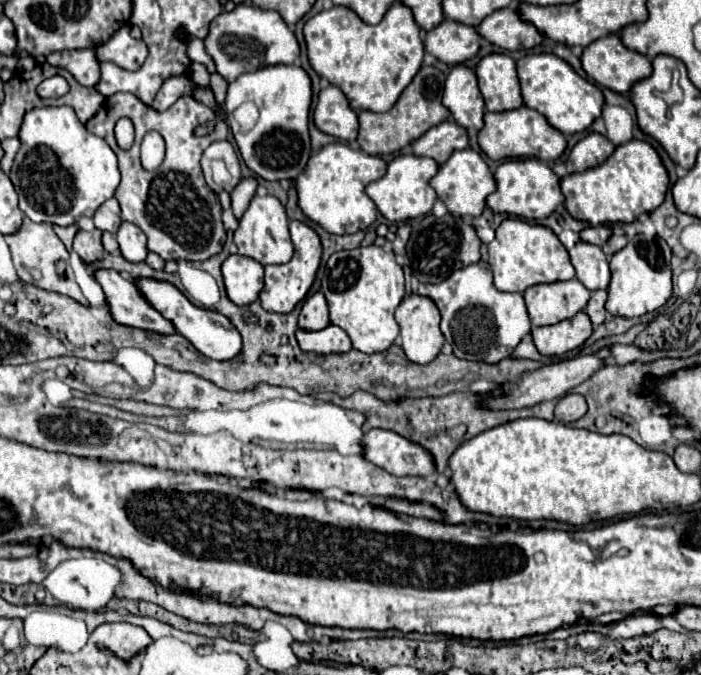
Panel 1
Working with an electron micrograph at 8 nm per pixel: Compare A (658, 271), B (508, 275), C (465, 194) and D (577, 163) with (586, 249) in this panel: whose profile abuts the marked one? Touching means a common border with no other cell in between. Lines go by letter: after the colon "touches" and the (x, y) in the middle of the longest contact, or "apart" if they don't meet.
A: touches (610, 273)
B: touches (573, 267)
C: apart
D: apart

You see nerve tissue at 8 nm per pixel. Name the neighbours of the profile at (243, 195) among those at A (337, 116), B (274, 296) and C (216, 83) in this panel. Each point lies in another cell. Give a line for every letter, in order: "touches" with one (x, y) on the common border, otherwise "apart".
A: apart
B: apart
C: apart

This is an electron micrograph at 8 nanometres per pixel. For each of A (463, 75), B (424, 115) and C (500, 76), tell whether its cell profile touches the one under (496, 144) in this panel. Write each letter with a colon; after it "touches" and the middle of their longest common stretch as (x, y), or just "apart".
A: touches (483, 121)
B: apart
C: touches (504, 110)

